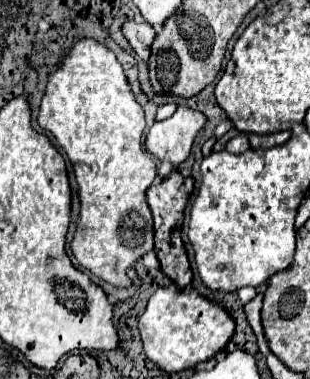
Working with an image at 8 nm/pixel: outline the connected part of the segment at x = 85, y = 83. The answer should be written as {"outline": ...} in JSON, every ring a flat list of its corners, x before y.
{"outline":[[94,39,78,41,64,61,60,61,58,71,48,79,38,123,48,129,56,137,58,145,66,151,78,181,80,223,72,239,74,257,84,269,92,271,106,283,114,287,132,287,128,269,142,255,154,249,154,227,152,213,146,203,146,189,156,179,156,163,142,151,142,133,146,127,144,109,136,101,136,95,132,93,128,77,116,55]]}

